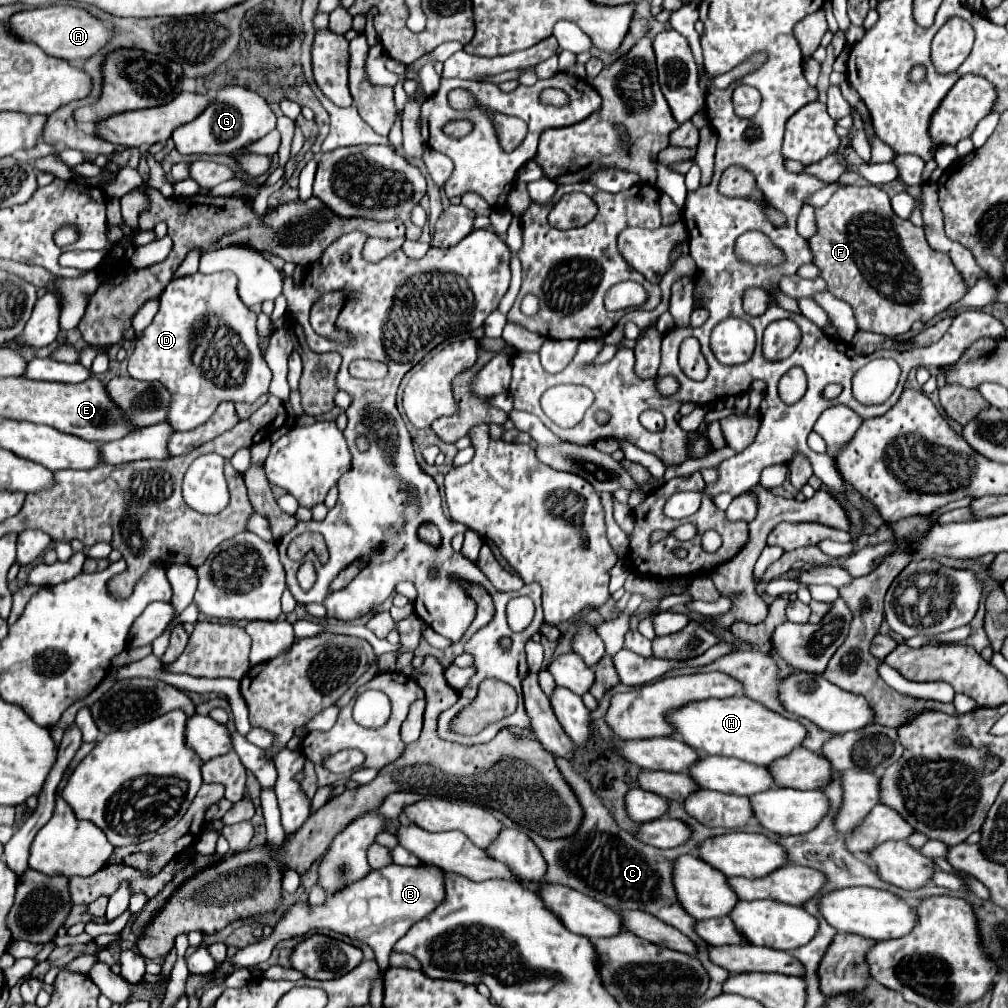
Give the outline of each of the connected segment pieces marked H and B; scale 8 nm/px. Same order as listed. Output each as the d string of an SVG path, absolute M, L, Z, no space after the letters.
M745 696L731 698L707 698L689 702L665 714L665 720L673 728L673 734L697 750L697 754L711 756L733 756L751 764L769 766L773 760L789 754L795 746L801 746L805 728L797 720L787 720L755 700L745 700Z
M389 864L379 870L371 870L369 876L357 880L355 884L347 884L345 888L337 890L335 894L327 894L325 902L319 906L311 906L309 902L295 902L279 920L275 930L267 936L257 940L251 946L245 946L237 952L233 958L233 964L255 968L257 964L265 962L273 948L291 938L307 936L319 928L333 930L337 934L349 936L351 940L369 944L375 952L375 960L385 972L389 968L389 954L393 944L405 936L409 926L413 926L417 920L425 918L445 898L445 886L443 886L443 872L437 866L421 866L421 868L409 868L409 866L397 866Z

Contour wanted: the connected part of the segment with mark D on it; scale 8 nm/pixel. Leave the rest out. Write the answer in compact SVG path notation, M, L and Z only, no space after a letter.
M217 272L217 274L193 274L193 276L185 276L185 278L179 278L179 280L173 280L169 282L169 286L165 288L163 296L161 296L161 308L157 312L157 316L153 318L153 322L143 330L141 338L137 338L135 342L135 350L133 354L129 356L129 376L135 378L135 380L143 380L143 382L161 382L169 392L171 392L171 406L169 406L169 412L167 412L167 418L165 422L175 430L189 430L189 428L195 428L197 424L203 424L205 420L209 420L209 416L213 414L213 408L217 408L217 404L221 404L223 400L227 402L255 402L259 396L267 394L269 392L269 382L271 382L271 370L267 366L267 362L263 360L261 352L259 352L259 334L257 334L257 314L251 312L249 308L245 308L241 304L241 300L237 300L237 278L231 274L231 272Z

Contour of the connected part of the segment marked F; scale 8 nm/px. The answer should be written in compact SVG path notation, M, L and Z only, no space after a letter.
M841 184L825 206L815 208L815 220L817 232L809 238L813 264L819 268L819 276L827 282L829 292L853 308L857 330L861 332L877 332L891 338L907 334L915 320L929 322L935 314L967 294L965 282L951 258L927 244L923 228L899 218L891 210L889 196L877 186L861 188Z

